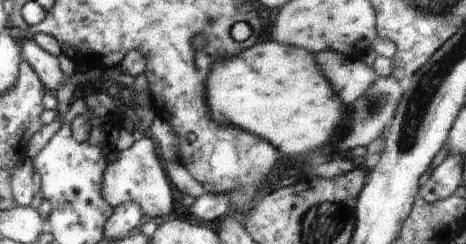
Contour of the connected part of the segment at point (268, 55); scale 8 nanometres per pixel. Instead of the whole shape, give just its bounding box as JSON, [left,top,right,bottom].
[205,40,344,157]

